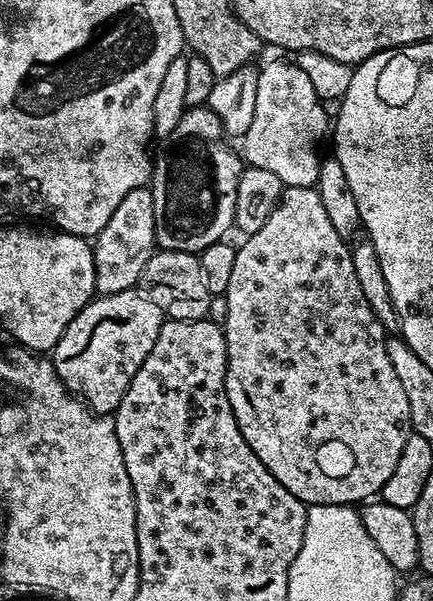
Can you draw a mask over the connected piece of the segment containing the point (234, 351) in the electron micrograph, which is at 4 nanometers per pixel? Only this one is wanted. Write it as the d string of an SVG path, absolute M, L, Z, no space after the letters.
M285 187L282 201L264 220L260 232L249 235L243 246L237 247L236 265L232 268L232 280L228 280L228 288L224 295L227 311L224 329L226 331L226 350L228 357L228 378L242 389L250 410L258 422L241 423L242 435L246 443L254 449L256 456L264 466L307 507L311 506L354 506L365 503L375 496L381 495L384 484L388 484L388 476L396 469L400 460L400 452L404 452L404 444L408 444L412 433L412 412L409 410L408 394L396 368L390 359L391 347L386 346L388 330L382 326L372 304L365 298L360 280L357 279L356 267L353 264L351 243L328 220L328 212L324 212L324 204L320 200L315 187Z

